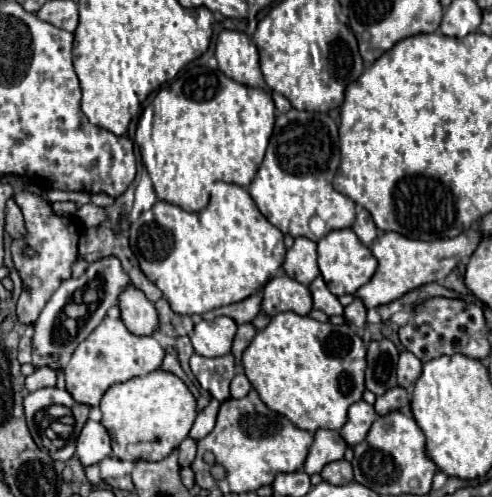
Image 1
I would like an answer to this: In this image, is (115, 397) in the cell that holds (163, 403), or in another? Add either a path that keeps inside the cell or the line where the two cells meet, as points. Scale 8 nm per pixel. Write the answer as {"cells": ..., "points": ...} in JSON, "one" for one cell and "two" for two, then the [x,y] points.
{"cells":"one","points":[[161,401],[150,398]]}

